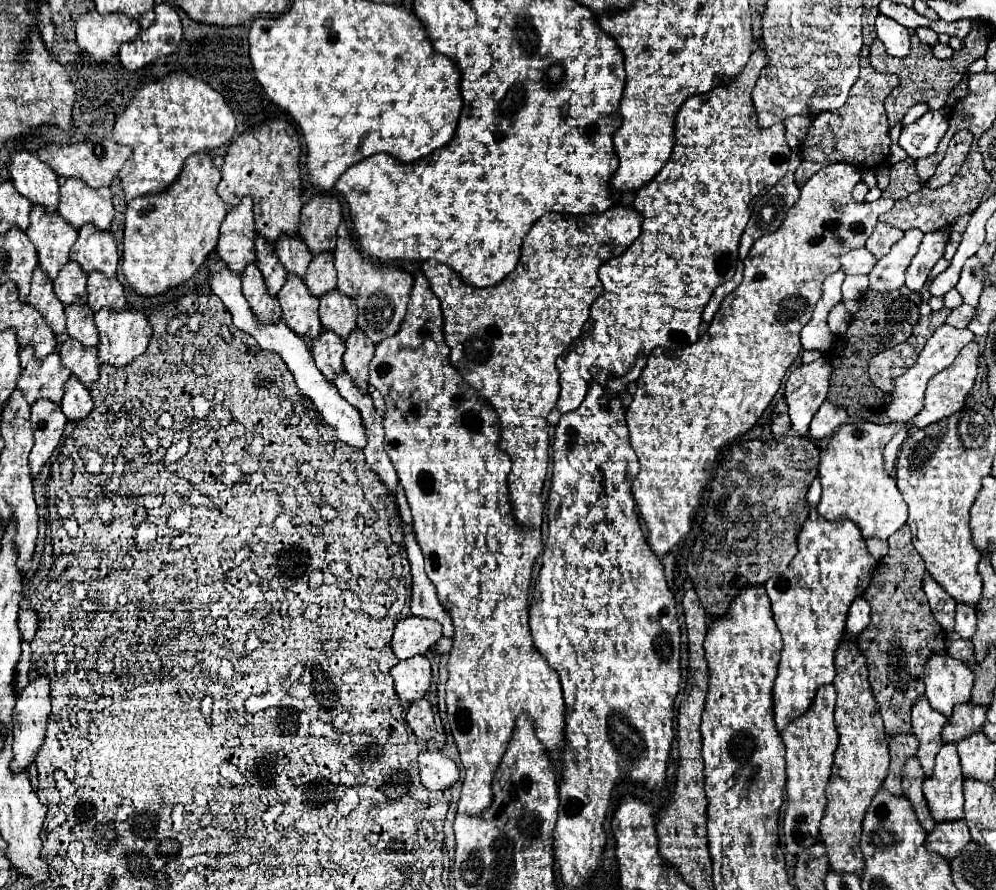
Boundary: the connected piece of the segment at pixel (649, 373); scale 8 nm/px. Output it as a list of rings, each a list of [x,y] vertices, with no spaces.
[[[845,163],[827,165],[817,171],[801,189],[799,201],[787,211],[781,227],[759,237],[751,247],[751,257],[743,261],[743,283],[723,299],[721,309],[715,313],[707,329],[708,337],[700,337],[695,345],[677,349],[675,353],[655,349],[649,355],[647,367],[637,381],[633,403],[627,409],[627,425],[631,445],[641,463],[641,471],[631,485],[631,493],[641,517],[645,519],[649,533],[647,541],[655,555],[661,557],[685,539],[719,449],[749,431],[779,391],[789,365],[801,351],[799,331],[811,321],[815,303],[821,297],[823,281],[831,273],[839,271],[839,257],[865,247],[877,217],[895,205],[893,199],[883,197],[877,199],[877,203],[853,201],[851,191],[859,179],[861,169]]]

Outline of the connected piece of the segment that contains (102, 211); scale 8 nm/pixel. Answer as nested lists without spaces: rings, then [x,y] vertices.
[[[71,177],[61,185],[59,213],[75,229],[81,229],[85,223],[93,223],[97,229],[109,229],[113,219],[111,189],[91,189],[81,179]]]

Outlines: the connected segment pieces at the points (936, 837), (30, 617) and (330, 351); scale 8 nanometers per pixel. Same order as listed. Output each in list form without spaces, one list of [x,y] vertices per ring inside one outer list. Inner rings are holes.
[[[963,819],[943,821],[943,823],[935,823],[933,831],[925,839],[925,847],[937,851],[939,855],[945,855],[945,859],[951,861],[969,841],[971,841],[969,827]]]
[[[23,607],[19,610],[18,627],[23,639],[31,641],[35,631],[37,631],[37,613],[29,607]]]
[[[323,329],[321,335],[313,339],[311,353],[319,371],[327,377],[327,381],[331,381],[331,377],[343,369],[345,341],[339,335],[331,333],[329,329]]]

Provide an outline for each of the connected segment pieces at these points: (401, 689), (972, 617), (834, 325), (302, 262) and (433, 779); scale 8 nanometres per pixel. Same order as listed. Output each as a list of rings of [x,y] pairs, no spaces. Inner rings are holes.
[[[423,655],[395,665],[391,669],[391,677],[395,681],[395,691],[399,699],[407,703],[423,699],[431,689],[431,665]]]
[[[957,603],[957,607],[955,607],[955,631],[959,633],[959,637],[971,639],[975,633],[975,627],[977,627],[975,607]]]
[[[837,303],[831,309],[831,313],[827,317],[827,323],[829,323],[829,329],[831,329],[833,335],[843,335],[845,333],[845,329],[849,325],[849,313],[847,313],[847,309],[845,309],[843,303]]]
[[[283,235],[275,243],[275,251],[283,263],[283,267],[299,277],[305,277],[307,265],[313,259],[307,245],[301,241],[299,235]]]
[[[423,751],[417,761],[421,783],[431,791],[445,791],[459,781],[457,765],[441,751]]]

